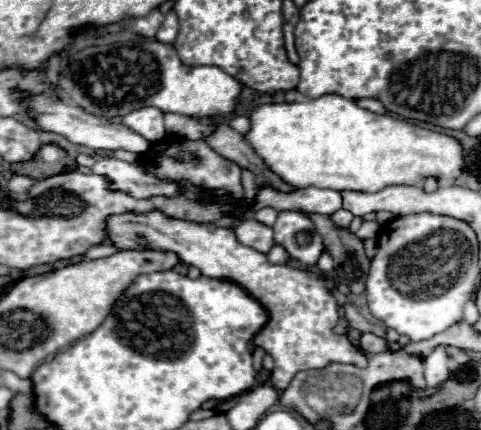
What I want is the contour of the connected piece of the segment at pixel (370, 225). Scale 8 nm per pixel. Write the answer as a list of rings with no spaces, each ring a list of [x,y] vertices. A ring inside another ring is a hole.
[[[362,222],[362,226],[360,226],[360,230],[356,232],[362,240],[366,240],[366,238],[376,238],[376,232],[378,232],[378,222]]]

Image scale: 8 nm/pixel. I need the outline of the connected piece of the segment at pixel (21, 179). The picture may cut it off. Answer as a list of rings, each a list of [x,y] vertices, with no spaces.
[[[12,176],[8,180],[8,190],[10,192],[28,192],[32,184],[34,184],[34,180],[28,176]]]

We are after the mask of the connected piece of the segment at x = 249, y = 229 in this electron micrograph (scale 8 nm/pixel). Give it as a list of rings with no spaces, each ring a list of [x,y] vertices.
[[[248,218],[244,222],[240,222],[236,228],[232,228],[238,242],[250,248],[256,248],[258,252],[268,252],[274,246],[272,240],[272,230],[260,222],[256,222],[254,218]]]

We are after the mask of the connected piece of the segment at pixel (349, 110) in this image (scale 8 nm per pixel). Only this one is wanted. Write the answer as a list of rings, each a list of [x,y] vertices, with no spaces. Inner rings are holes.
[[[324,94],[310,102],[260,104],[250,116],[246,140],[252,150],[294,188],[336,188],[378,192],[390,184],[416,184],[428,176],[454,180],[464,156],[460,144],[440,132],[420,128],[406,120],[364,110],[356,100]]]

